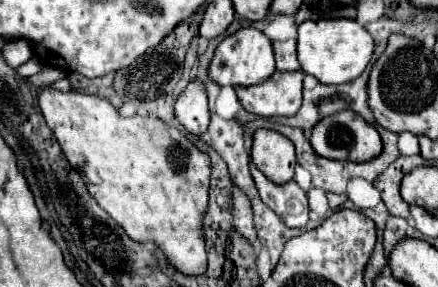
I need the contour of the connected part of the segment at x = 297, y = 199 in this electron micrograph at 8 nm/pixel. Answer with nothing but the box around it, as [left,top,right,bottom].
[252,168,308,228]

